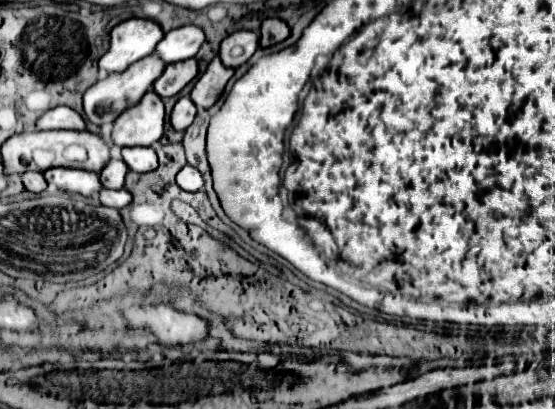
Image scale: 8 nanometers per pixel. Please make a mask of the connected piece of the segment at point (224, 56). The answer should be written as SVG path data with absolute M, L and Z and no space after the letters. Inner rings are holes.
M234 31L232 35L228 35L224 41L222 41L222 45L220 45L220 59L222 59L222 63L226 63L226 67L238 67L238 65L242 65L242 63L246 63L252 55L254 55L254 51L258 49L258 35L256 33L252 33L252 31ZM234 47L242 47L242 55L238 55L238 57L234 57L232 55L232 49Z

